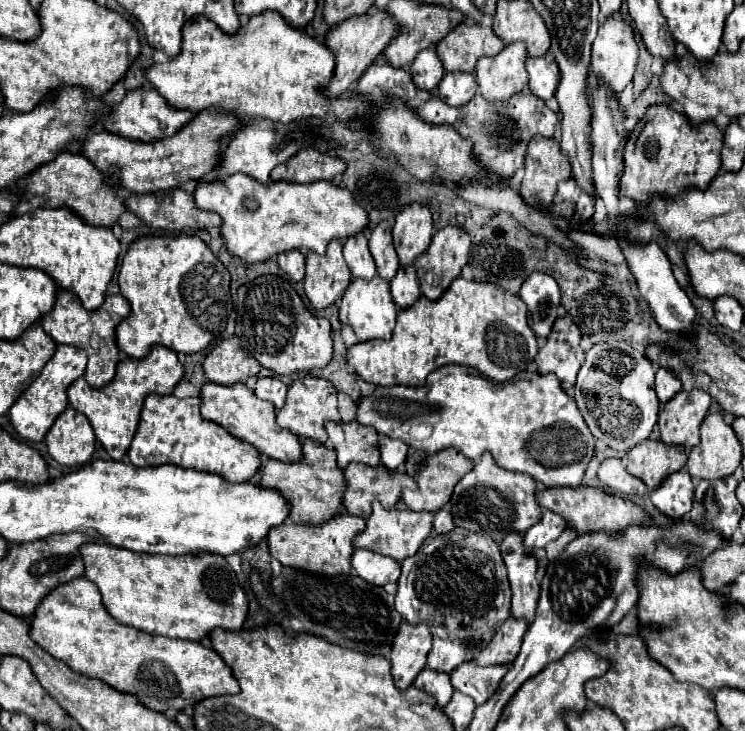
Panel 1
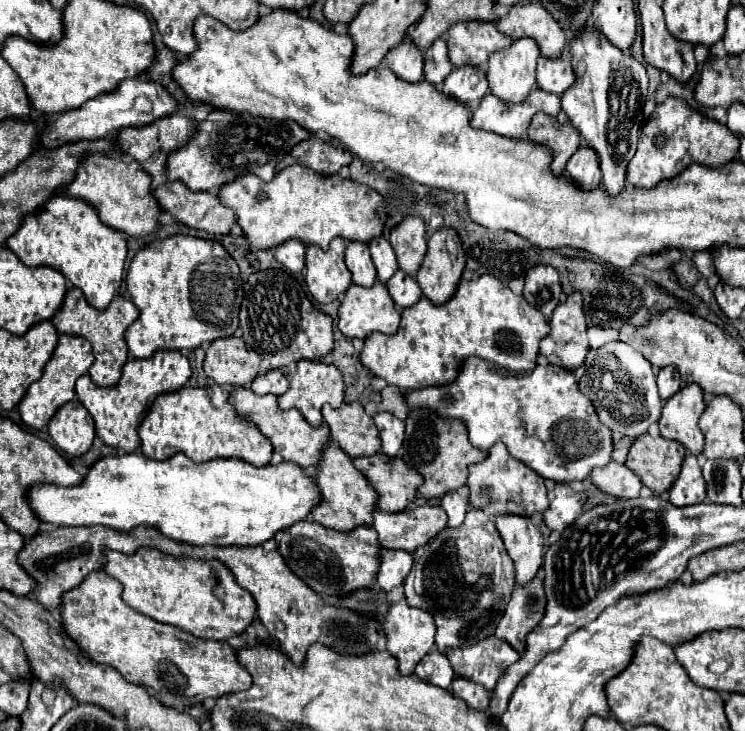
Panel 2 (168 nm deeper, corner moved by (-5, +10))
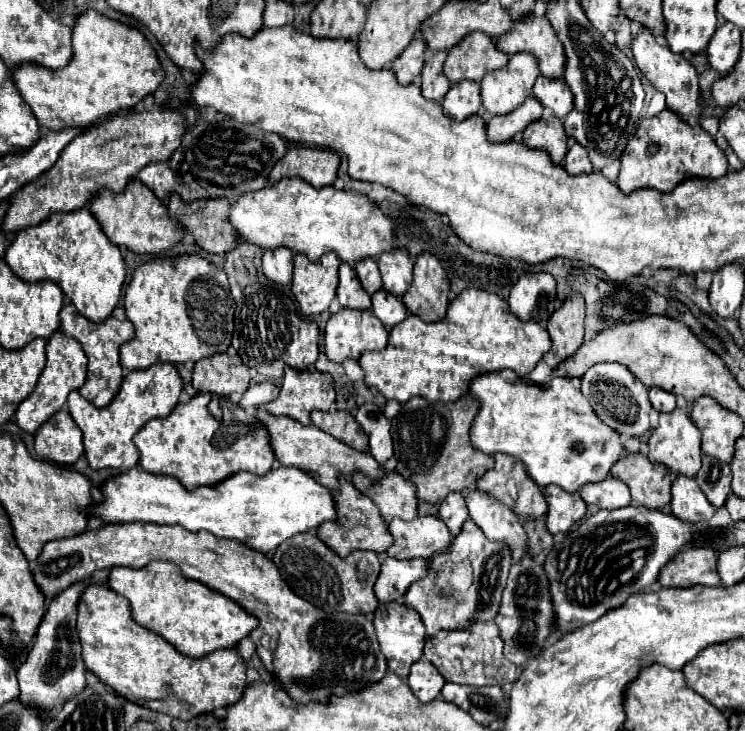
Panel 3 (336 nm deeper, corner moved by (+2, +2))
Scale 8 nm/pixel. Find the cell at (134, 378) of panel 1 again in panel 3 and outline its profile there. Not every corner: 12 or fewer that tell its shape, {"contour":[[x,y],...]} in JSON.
{"contour":[[172,363],[124,377],[96,407],[78,391],[68,411],[84,433],[92,469],[128,471],[134,433],[178,403]]}

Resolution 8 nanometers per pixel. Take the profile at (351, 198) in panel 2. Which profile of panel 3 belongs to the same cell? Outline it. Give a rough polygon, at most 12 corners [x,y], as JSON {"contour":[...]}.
{"contour":[[300,177],[242,195],[240,237],[354,265],[394,247],[366,195]]}

